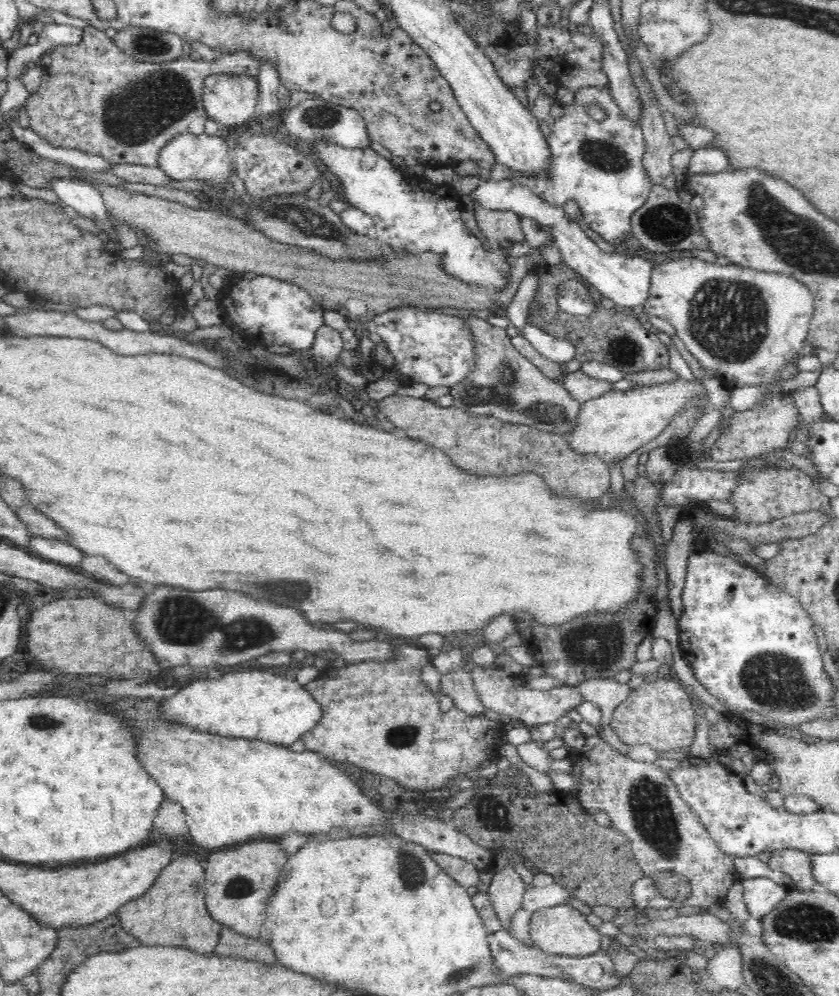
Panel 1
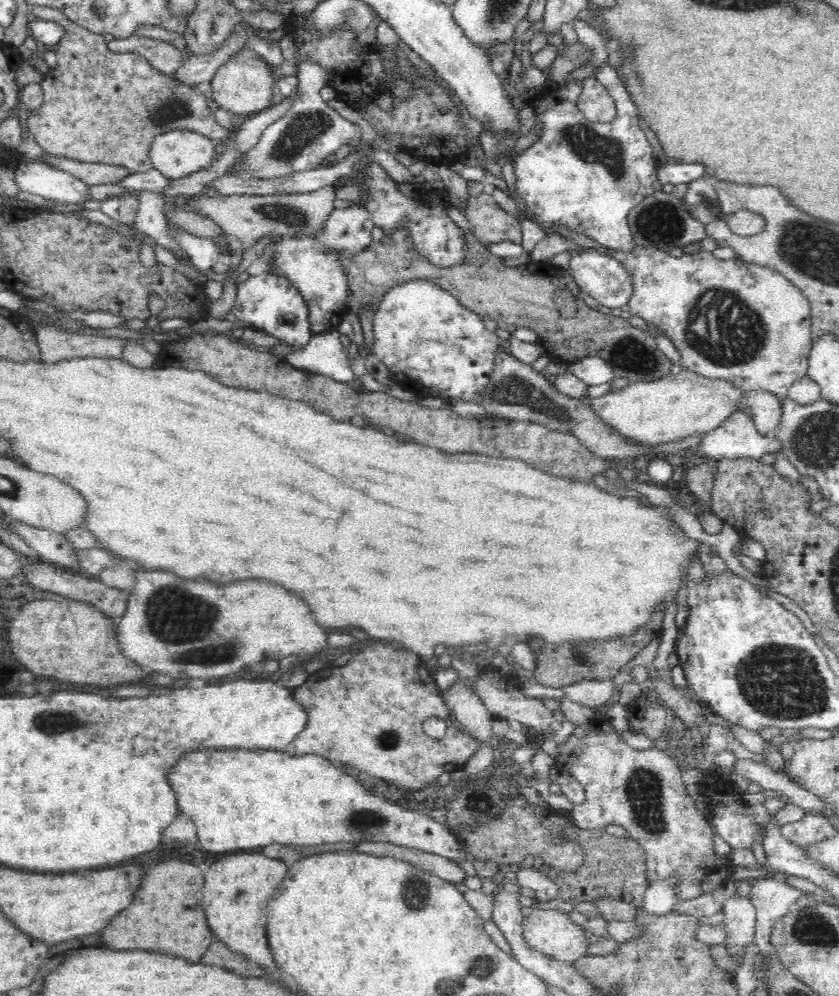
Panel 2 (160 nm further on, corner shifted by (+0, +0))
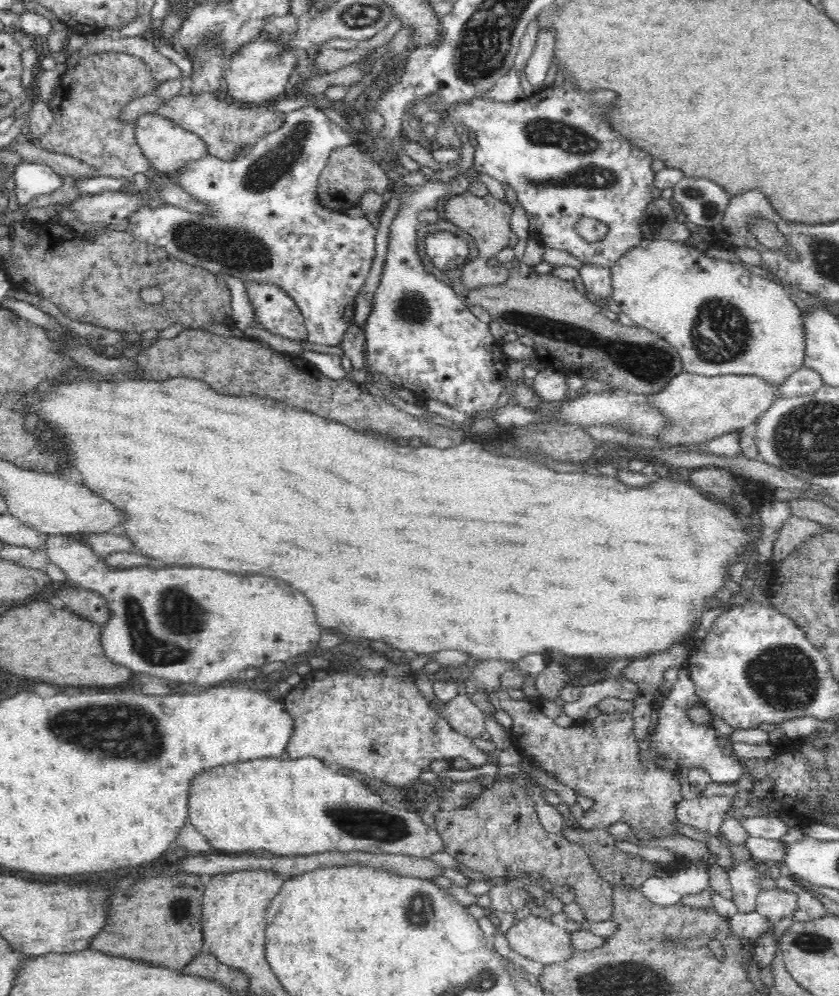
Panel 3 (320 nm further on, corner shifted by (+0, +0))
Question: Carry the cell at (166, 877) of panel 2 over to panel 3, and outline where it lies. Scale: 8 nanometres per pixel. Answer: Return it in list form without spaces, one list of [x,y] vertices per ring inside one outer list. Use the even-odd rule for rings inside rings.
[[[198,876],[142,878],[142,882],[139,881],[136,886],[118,890],[110,896],[110,904],[106,904],[108,920],[89,946],[110,956],[122,956],[150,962],[154,966],[166,966],[170,970],[180,970],[203,949],[200,920],[202,894],[204,884]]]

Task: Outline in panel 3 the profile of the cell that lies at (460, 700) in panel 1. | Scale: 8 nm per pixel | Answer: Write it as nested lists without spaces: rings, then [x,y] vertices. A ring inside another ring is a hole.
[[[462,691],[458,696],[447,702],[445,706],[434,706],[434,709],[446,719],[446,722],[457,733],[470,738],[487,737],[484,730],[482,710],[471,701],[471,697]]]

